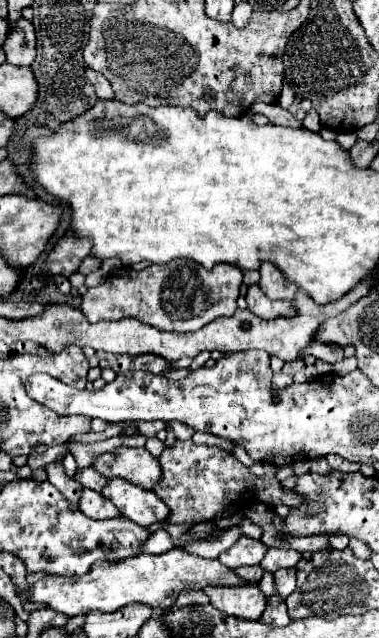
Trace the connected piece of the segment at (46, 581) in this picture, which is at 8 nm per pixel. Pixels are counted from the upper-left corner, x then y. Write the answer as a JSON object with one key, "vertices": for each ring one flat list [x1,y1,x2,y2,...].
{"vertices":[[173,548,163,554,139,554,135,558,125,558,125,562,95,562,91,570,83,576,59,576,59,574,45,574,41,576,33,588,23,592,25,600,33,600,45,604,47,608,61,612,65,616,85,614,89,610,101,612,115,612,123,606,133,602,147,604,151,608,167,610,175,604,177,594,181,590,203,590,207,584,211,586,233,586,231,582,241,582,233,570,221,566,219,560,201,558,195,554,187,554,181,548]]}

